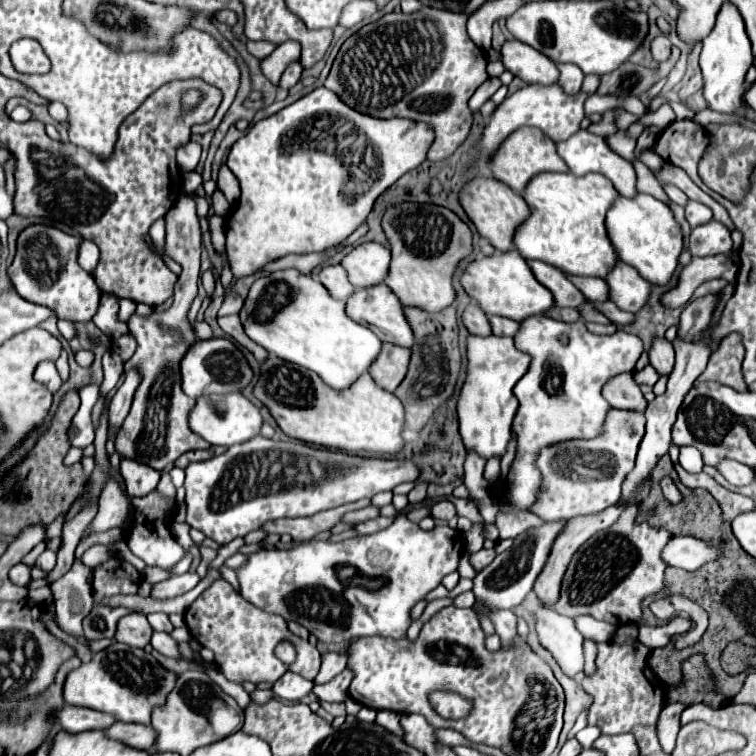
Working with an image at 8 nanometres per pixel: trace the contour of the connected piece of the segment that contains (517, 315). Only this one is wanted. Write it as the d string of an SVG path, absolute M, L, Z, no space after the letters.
M517 249L471 261L461 273L461 285L487 315L501 315L519 323L531 315L545 313L553 305L553 295L533 277L527 261L519 255Z

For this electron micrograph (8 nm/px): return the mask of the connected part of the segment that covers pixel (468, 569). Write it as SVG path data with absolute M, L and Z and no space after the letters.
M464 551L459 561L458 573L462 578L473 579L476 576L476 571L471 567L469 561L469 553Z

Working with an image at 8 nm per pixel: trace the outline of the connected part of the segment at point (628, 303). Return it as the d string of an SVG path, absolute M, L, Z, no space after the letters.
M619 261L613 271L609 271L605 283L609 287L609 301L629 313L641 309L651 291L651 285L635 271L635 267L629 267L623 261Z

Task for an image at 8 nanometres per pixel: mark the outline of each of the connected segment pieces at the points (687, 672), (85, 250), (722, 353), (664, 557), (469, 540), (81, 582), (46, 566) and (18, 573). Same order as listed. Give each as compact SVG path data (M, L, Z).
M703 655L689 657L687 663L683 665L683 675L685 681L669 689L669 703L675 701L683 705L705 703L711 707L721 707L725 703L725 697L713 693L713 679L709 675L709 669L705 667Z
M81 241L79 243L79 253L77 253L77 263L91 273L97 267L97 257L99 257L99 249L93 245L93 241Z
M729 335L721 341L717 353L711 355L707 369L697 381L719 381L737 391L747 391L747 385L741 375L743 351L745 349L741 347L741 339L737 339L737 335Z
M671 537L661 551L661 561L667 567L679 567L685 571L695 571L697 567L717 559L717 547L701 543L693 537Z
M473 521L473 527L465 533L465 549L469 553L475 553L483 547L483 541L485 541L483 525L481 525L481 521Z
M77 557L69 573L51 585L51 591L55 603L55 621L59 629L73 637L85 639L81 621L93 607L91 569Z
M45 549L45 551L39 555L39 559L37 559L35 565L37 565L39 569L43 569L43 571L51 571L51 569L55 567L55 553L49 551L49 549Z
M17 563L13 569L11 569L11 581L15 585L27 585L31 581L31 567L23 565L23 563Z

